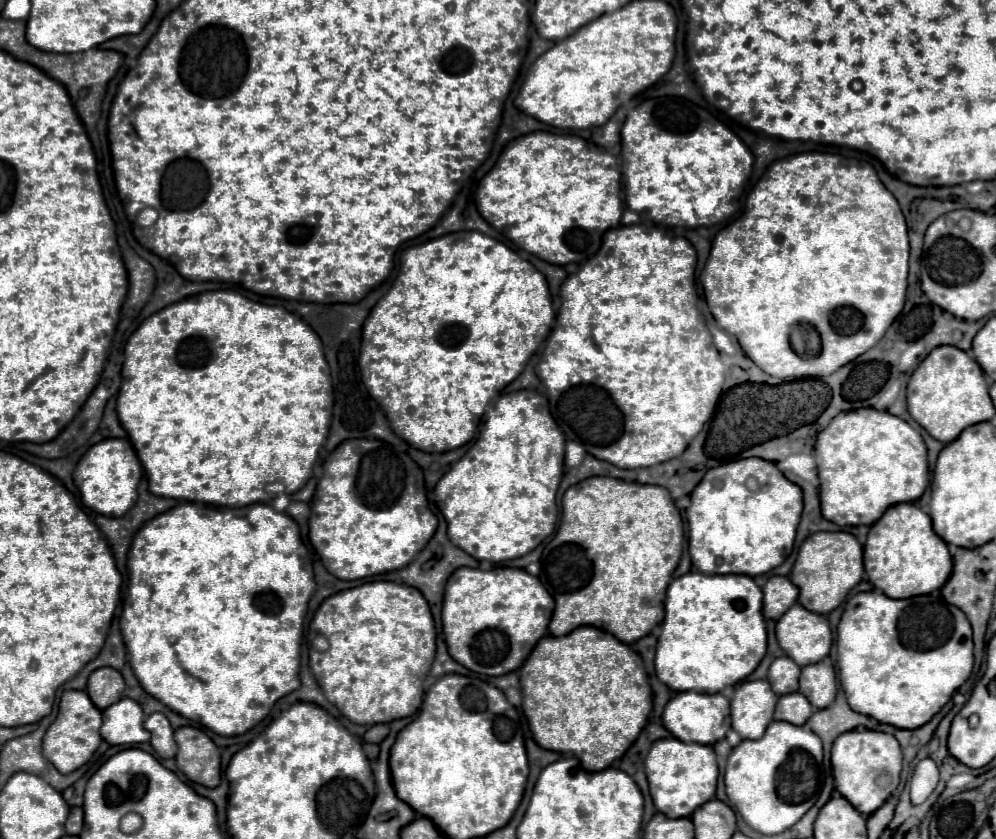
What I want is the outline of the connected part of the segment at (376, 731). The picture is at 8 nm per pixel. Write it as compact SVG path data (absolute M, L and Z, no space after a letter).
M376 724L370 726L364 734L364 742L372 742L372 744L380 744L384 738L388 736L388 726L386 724Z

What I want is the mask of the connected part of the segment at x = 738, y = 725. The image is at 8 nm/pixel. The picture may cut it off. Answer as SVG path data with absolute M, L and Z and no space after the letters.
M746 680L736 686L732 698L732 728L742 736L756 740L772 722L778 696L772 692L768 680Z

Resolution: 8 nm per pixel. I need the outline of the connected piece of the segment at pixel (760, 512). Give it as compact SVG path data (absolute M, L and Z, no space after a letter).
M744 458L744 460L734 460L728 464L722 464L718 468L712 468L706 472L706 476L702 478L702 482L694 488L694 492L690 494L690 508L686 510L686 518L688 518L688 552L692 558L694 568L698 568L704 574L746 574L746 576L758 576L758 574L766 574L772 568L780 566L792 552L794 548L794 536L796 536L796 526L800 522L800 514L802 514L802 490L800 486L792 484L790 480L784 478L784 474L776 468L774 462L766 462L762 458Z

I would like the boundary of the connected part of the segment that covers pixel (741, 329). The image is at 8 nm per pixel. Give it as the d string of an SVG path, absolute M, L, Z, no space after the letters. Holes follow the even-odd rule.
M808 152L782 158L768 168L750 192L744 214L716 234L700 282L718 326L736 336L746 356L766 374L782 380L824 378L878 344L902 312L909 251L902 210L868 162ZM798 322L812 324L820 334L818 356L800 356L792 350L790 332Z

